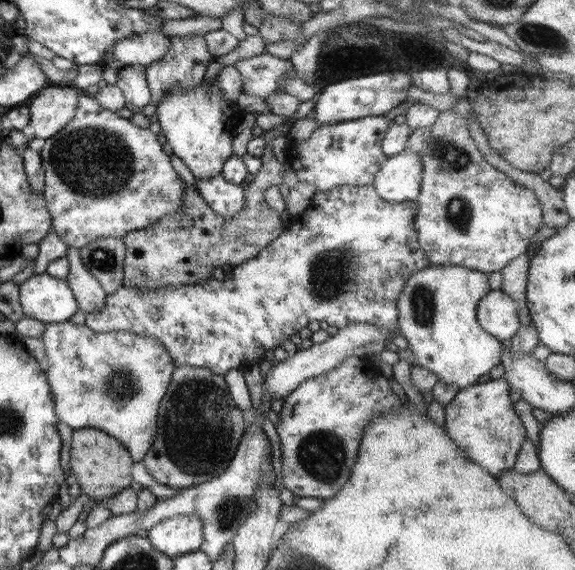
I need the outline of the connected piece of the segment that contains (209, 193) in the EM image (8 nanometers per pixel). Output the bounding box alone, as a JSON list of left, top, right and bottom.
[195,173,245,216]

